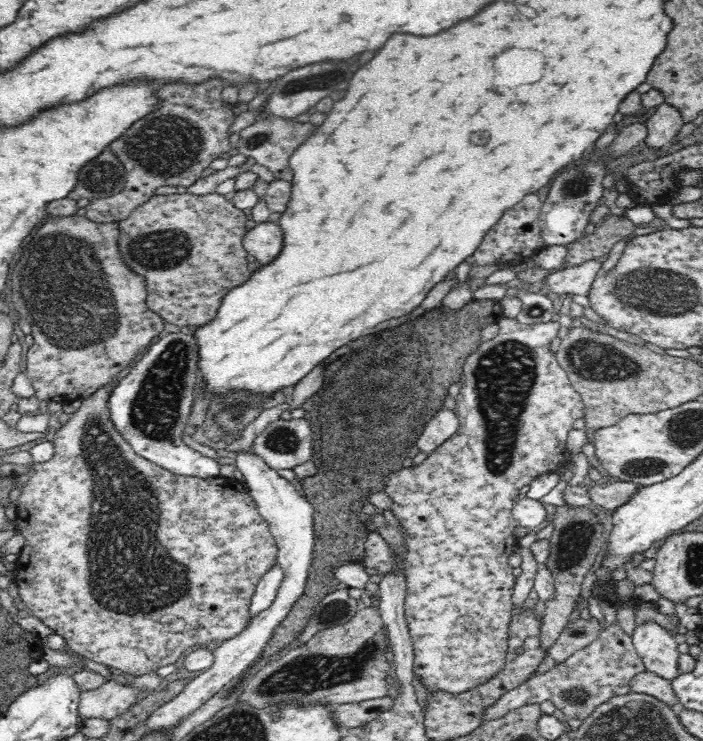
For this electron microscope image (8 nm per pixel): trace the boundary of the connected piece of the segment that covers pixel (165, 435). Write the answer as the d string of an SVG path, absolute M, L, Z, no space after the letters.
M180 331L158 338L110 393L108 411L114 429L130 443L137 456L176 476L211 479L220 477L221 465L182 442L200 378L198 362L196 337Z

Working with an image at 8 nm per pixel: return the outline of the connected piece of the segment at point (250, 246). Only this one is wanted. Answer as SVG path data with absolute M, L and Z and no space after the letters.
M266 221L248 230L242 244L261 265L270 264L282 252L284 235L280 225Z

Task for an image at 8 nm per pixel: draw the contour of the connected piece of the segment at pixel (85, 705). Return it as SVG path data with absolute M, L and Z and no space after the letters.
M156 672L135 676L133 683L121 684L112 679L94 690L81 691L78 712L80 720L103 718L110 720L129 709L149 693L158 691L164 677Z

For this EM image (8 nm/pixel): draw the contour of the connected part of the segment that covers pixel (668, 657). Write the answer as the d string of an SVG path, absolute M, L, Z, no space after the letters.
M656 621L638 623L631 636L638 656L647 671L662 678L672 680L678 673L678 643L668 629Z

